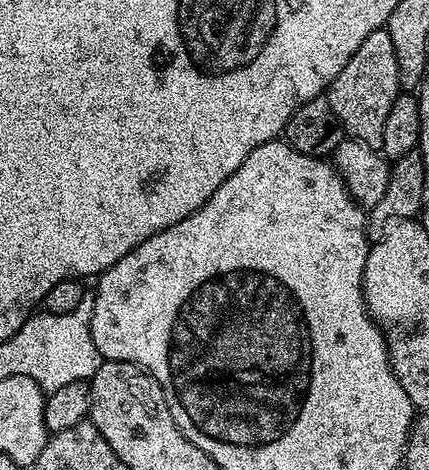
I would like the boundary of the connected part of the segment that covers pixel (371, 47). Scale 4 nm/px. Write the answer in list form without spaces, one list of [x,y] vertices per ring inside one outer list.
[[[386,27],[373,30],[373,34],[369,34],[369,38],[361,42],[361,46],[357,46],[349,62],[345,62],[345,70],[341,70],[341,74],[337,74],[337,78],[333,78],[333,82],[325,90],[329,106],[335,117],[339,119],[339,126],[344,133],[350,139],[359,140],[376,150],[381,149],[381,134],[385,130],[385,117],[389,115],[393,102],[400,94],[397,54],[393,54],[393,38],[389,38]]]

